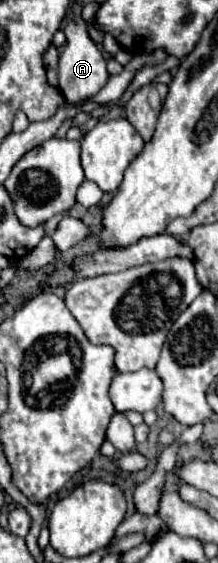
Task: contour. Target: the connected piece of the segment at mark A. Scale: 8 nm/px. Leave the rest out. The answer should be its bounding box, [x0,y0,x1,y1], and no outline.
[57,19,109,101]

